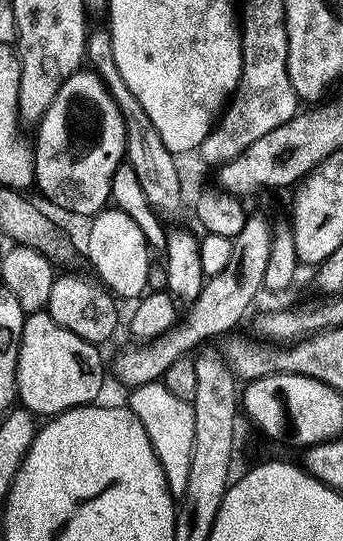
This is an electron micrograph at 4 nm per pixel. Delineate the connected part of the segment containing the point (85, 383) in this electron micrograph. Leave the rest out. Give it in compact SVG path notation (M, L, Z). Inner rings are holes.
M45 310L31 311L20 334L20 354L16 362L17 403L38 418L53 418L70 408L85 408L95 403L104 375L99 345L84 342L72 330L64 330Z

